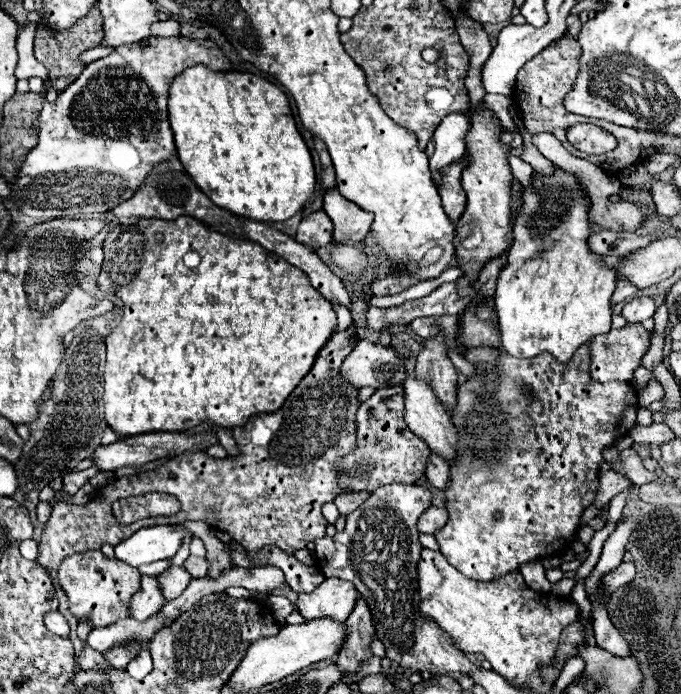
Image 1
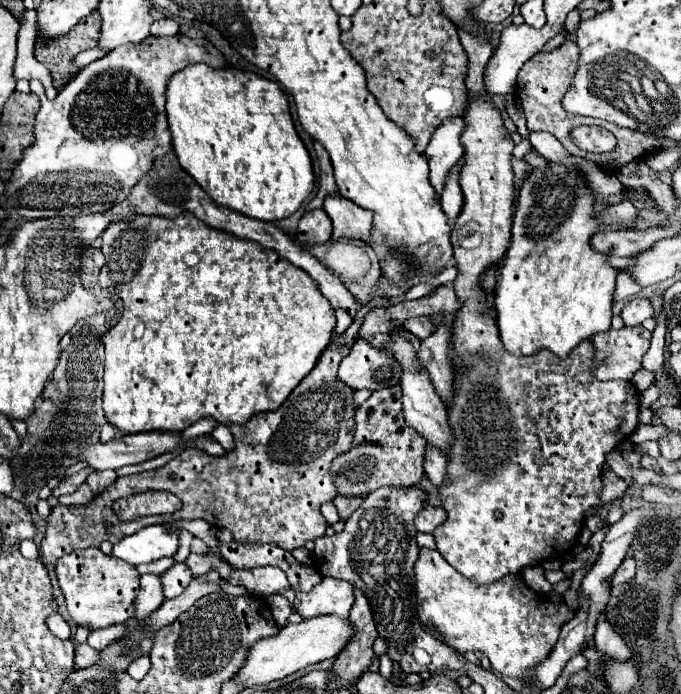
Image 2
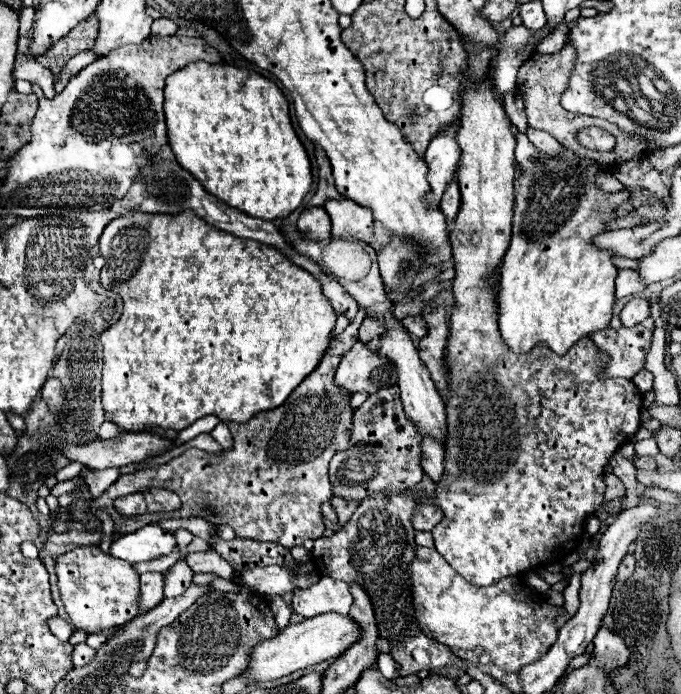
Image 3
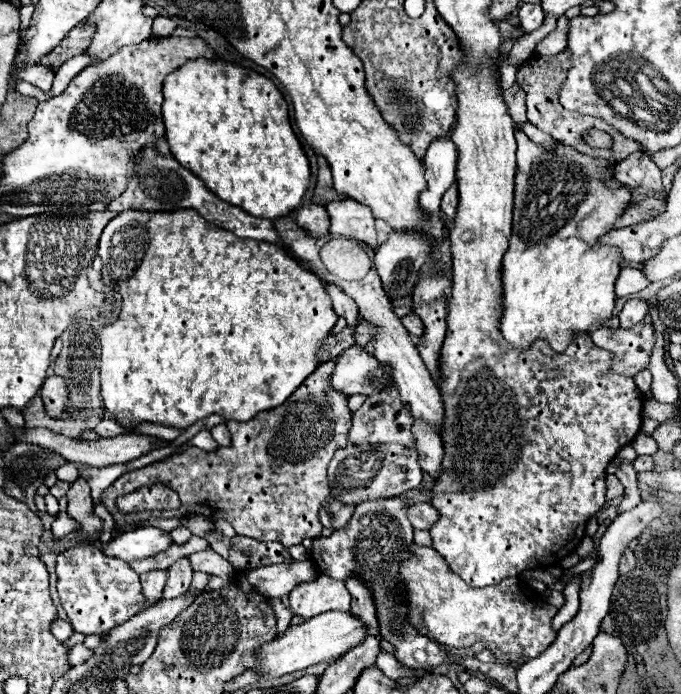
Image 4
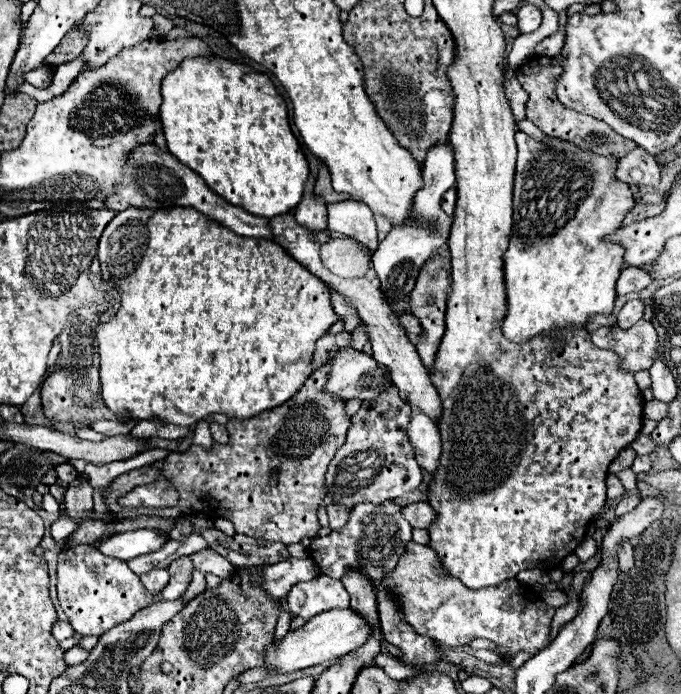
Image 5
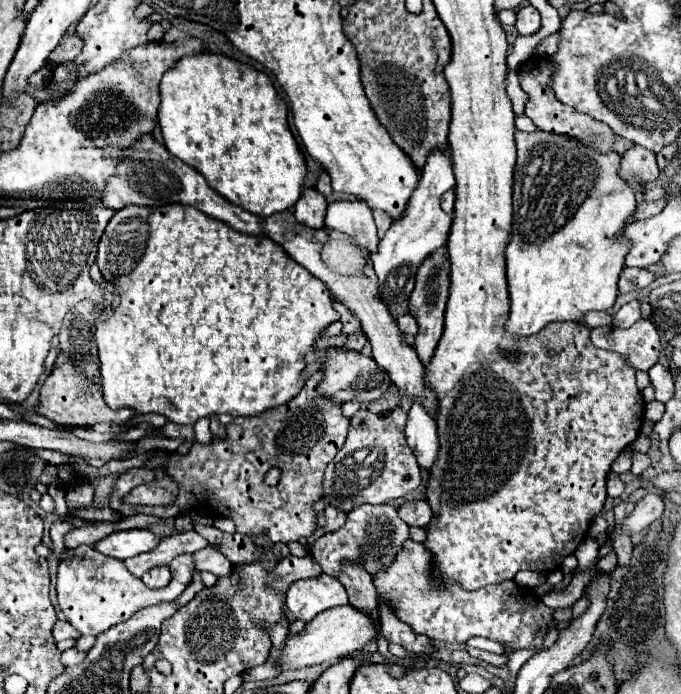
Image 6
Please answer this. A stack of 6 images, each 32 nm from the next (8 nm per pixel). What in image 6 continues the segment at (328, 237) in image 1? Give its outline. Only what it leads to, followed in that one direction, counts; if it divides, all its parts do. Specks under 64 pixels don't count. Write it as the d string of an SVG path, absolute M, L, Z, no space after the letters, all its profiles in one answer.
M304 188L300 194L300 200L294 204L294 216L304 226L322 228L326 206L328 202L320 192L316 192L314 188Z

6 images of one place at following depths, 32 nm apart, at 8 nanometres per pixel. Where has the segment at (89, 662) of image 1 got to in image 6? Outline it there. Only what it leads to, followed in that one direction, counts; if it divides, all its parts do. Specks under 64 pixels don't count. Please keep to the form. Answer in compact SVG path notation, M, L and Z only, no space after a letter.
M68 648L68 650L62 652L60 662L62 662L64 666L76 666L76 664L82 662L84 656L86 656L86 652L78 652L78 650L74 650L74 648Z

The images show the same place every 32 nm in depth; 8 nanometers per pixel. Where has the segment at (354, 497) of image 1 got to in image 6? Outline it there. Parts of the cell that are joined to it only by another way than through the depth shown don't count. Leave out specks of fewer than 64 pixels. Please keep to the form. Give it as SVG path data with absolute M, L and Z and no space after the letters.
M326 506L324 516L326 516L326 526L324 526L324 530L326 530L326 532L338 530L338 528L340 528L340 526L344 526L344 522L346 522L346 514L344 514L342 510L332 508L332 506Z

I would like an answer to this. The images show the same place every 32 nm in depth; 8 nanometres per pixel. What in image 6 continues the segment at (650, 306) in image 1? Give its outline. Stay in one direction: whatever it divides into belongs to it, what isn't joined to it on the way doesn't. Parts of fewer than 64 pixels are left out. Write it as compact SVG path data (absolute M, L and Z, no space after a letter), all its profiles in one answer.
M636 300L624 304L612 318L612 328L628 328L640 320L640 304Z

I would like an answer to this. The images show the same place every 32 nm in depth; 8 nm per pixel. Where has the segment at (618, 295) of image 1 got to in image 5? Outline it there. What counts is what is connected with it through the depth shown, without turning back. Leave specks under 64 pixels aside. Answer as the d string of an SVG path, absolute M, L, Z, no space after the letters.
M627 267L622 270L616 290L618 294L630 294L630 292L638 292L642 288L646 288L652 282L650 274L641 268Z

